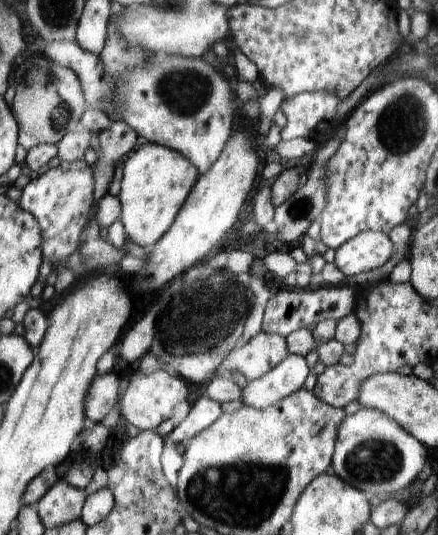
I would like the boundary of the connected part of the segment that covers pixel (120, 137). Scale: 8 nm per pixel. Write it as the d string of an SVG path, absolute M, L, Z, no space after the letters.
M123 120L99 132L101 154L95 162L97 200L107 193L109 183L118 177L117 162L137 147L137 138L139 135Z

